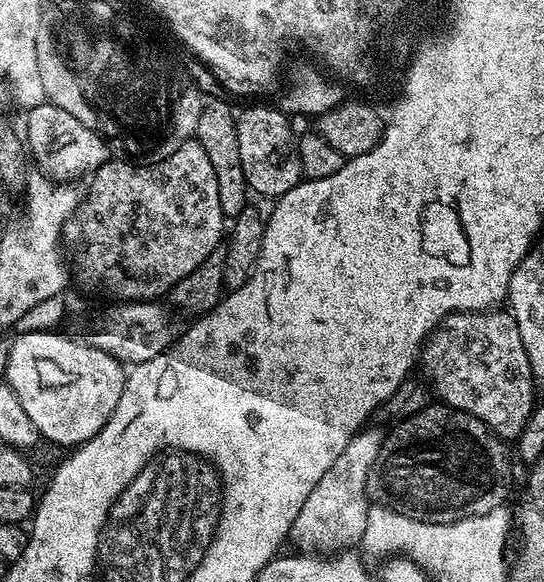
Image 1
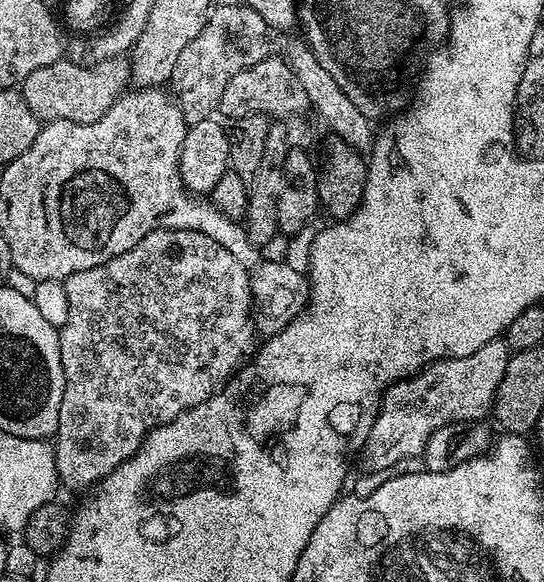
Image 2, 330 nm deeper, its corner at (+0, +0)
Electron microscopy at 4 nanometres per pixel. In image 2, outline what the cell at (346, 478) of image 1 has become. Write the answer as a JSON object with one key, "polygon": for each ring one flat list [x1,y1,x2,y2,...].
{"polygon":[[497,338,495,340,491,340,490,342,486,342,486,346,481,346,481,348,479,350,474,350,474,354,466,354,462,358,450,358,449,360,435,360,434,363,429,364,428,367,424,369,424,371,418,372,414,376,409,376,407,380,398,380,398,381,396,381,396,383,391,384,391,386,388,387,388,391,384,393,382,399,381,399,380,412,374,418,374,426,370,426,370,434,366,438,366,442,364,443,363,448,361,448,358,453,358,460,360,459,361,462,364,463,365,466,368,467,369,470,372,472,384,472,385,471,384,473,387,473,389,470,392,470,392,469,387,470,387,468,394,467,395,464,399,462,399,460,408,460,411,458,411,456,419,457,421,455,421,453,423,453,423,451,424,451,424,447,426,446,426,442,428,441,428,435,431,432,433,432,434,430,438,430,439,428,441,428,442,426,446,426,447,424,459,424,461,422,467,422,470,420,484,420,485,417,487,417,489,415,489,413,491,413,491,411,492,411,492,404,496,400,496,387,499,386,499,384,502,382,502,374,506,374,506,366,508,365,509,355,510,355,510,349,509,349,507,343,505,343,505,341,503,339]]}

